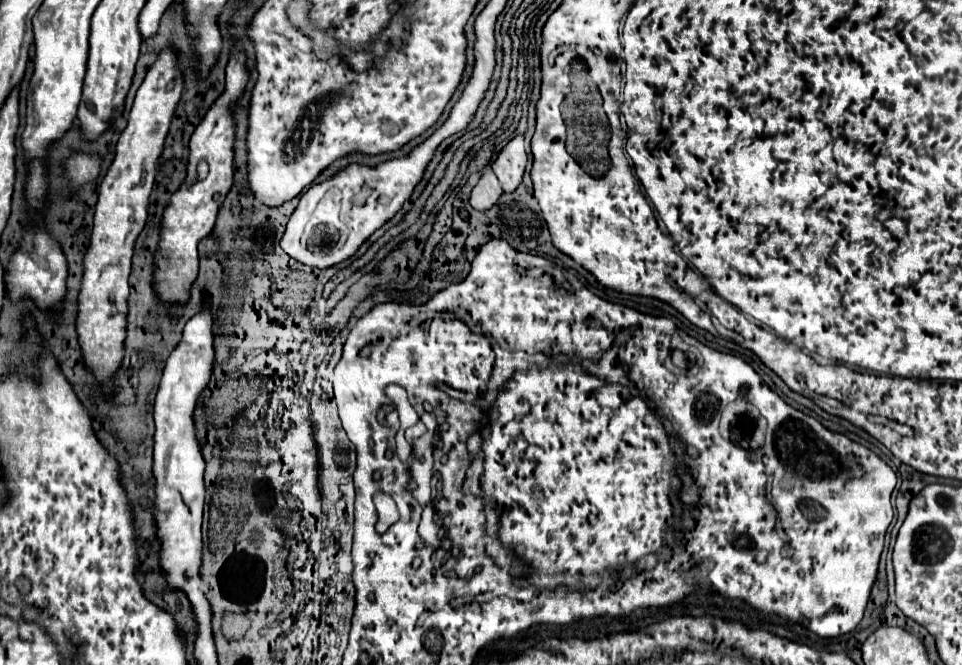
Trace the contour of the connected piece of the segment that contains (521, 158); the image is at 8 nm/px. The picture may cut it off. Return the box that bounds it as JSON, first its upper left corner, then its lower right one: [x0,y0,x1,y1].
[491,134,527,192]

